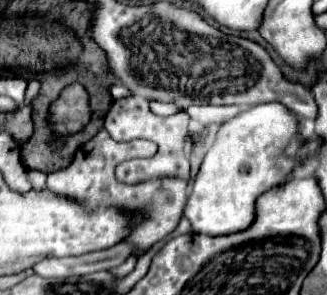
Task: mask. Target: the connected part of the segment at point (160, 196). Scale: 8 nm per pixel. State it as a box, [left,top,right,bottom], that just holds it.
[47,129,187,249]

